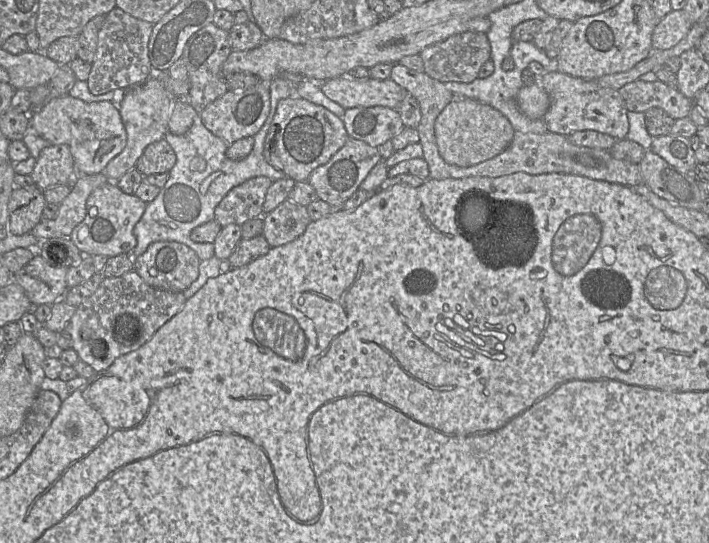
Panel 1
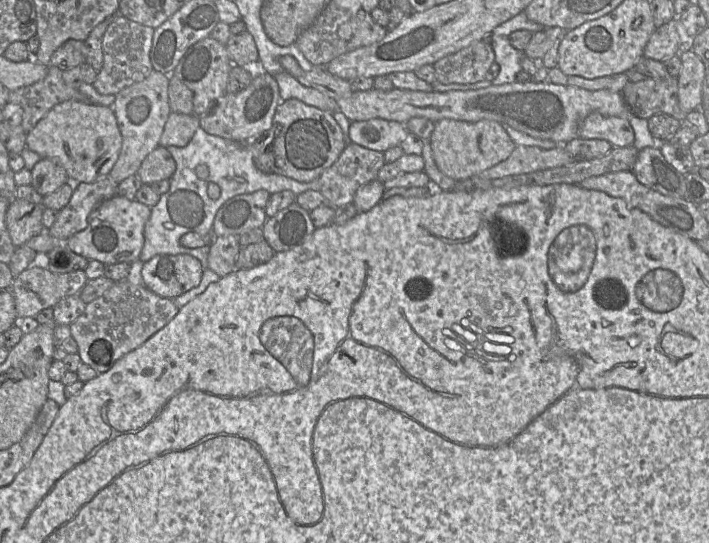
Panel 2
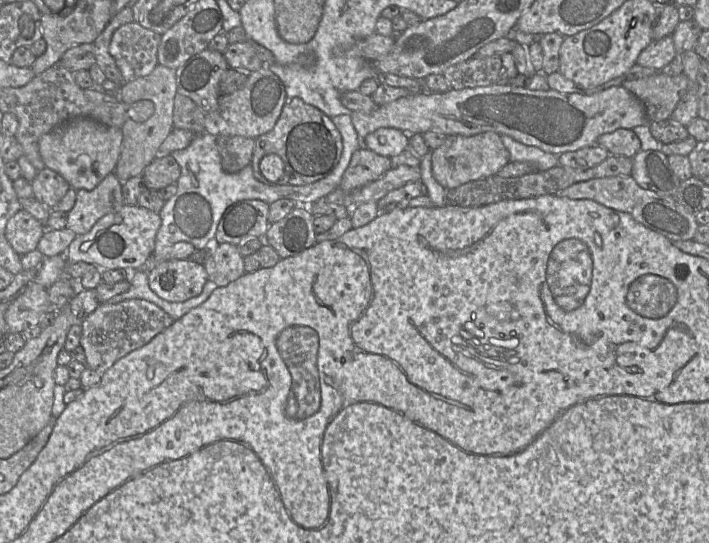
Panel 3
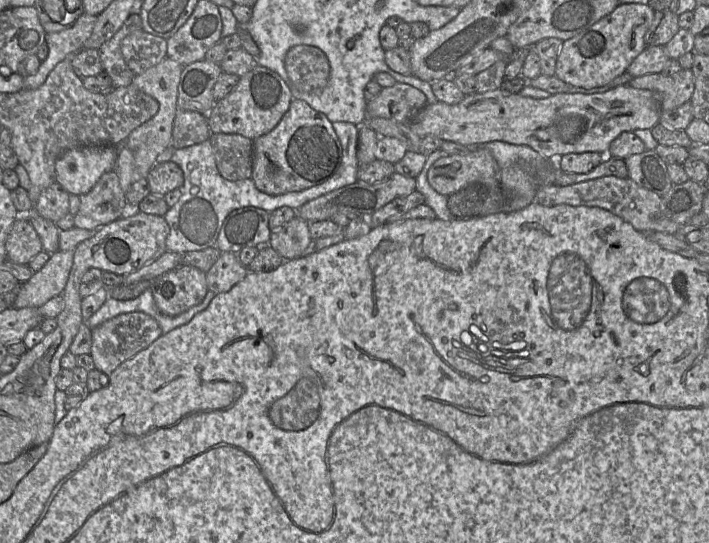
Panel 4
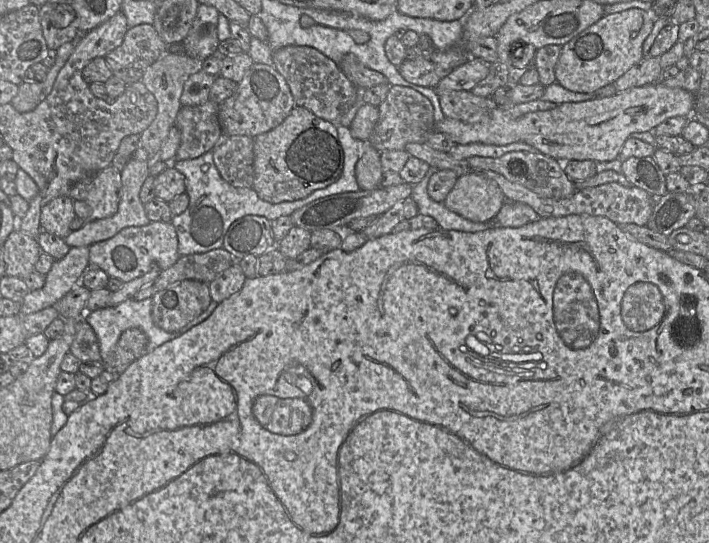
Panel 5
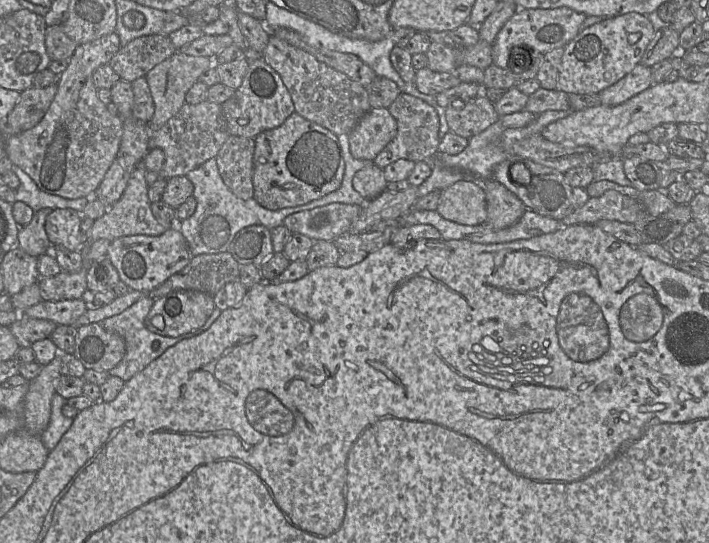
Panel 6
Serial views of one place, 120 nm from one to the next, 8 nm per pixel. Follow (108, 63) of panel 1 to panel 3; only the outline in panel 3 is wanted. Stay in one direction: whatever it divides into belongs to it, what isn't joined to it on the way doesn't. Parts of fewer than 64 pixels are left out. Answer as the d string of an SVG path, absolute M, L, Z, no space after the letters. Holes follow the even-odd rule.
M135 21L120 26L113 33L109 52L121 71L124 82L147 76L152 72L156 65L158 65L157 51L160 40L160 34L142 27Z

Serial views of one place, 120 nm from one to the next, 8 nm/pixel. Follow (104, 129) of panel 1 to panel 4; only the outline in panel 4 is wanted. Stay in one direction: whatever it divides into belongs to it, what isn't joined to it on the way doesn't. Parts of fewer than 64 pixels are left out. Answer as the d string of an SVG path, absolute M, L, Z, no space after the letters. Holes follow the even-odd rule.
M116 145L69 149L55 162L56 181L69 194L87 194L104 173L115 170L117 155Z

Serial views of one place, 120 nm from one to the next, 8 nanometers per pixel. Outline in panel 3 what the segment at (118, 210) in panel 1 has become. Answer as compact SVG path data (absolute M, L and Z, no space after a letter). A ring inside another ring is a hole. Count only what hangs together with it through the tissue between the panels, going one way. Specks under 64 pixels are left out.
M125 204L118 212L100 218L88 233L77 235L65 252L66 260L90 263L100 269L139 270L153 255L161 223L159 213L139 205Z

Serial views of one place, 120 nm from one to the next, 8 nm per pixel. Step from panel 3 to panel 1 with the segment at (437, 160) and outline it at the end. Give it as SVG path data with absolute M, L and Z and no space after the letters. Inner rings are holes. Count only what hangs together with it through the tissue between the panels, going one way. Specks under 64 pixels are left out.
M454 97L435 121L435 137L443 160L458 167L470 167L494 158L511 143L514 129L510 121L493 107L465 97Z

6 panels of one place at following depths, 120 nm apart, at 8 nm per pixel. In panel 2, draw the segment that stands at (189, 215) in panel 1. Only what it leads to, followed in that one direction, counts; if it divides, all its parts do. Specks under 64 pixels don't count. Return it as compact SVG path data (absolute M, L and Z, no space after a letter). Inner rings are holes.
M198 127L190 142L184 147L166 147L176 162L176 170L170 178L169 190L160 196L158 203L151 208L151 215L144 228L144 246L139 259L131 263L127 280L135 285L144 286L142 268L145 262L158 254L189 254L198 260L204 267L201 282L198 286L172 299L180 309L213 282L221 277L207 268L210 245L198 248L186 248L181 245L180 238L188 233L195 232L202 236L213 236L212 228L219 208L229 199L258 190L266 190L270 194L288 190L299 195L308 190L319 191L319 179L311 182L299 182L293 178L258 170L254 164L252 143L246 144L210 135L203 128ZM198 165L207 165L209 175L201 179L196 174Z

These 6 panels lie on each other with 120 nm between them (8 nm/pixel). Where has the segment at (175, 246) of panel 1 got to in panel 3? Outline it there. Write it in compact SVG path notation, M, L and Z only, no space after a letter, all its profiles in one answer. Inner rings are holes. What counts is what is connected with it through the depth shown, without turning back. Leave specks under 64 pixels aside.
M169 260L150 270L148 281L152 291L160 298L169 302L183 302L202 292L208 274L203 262Z

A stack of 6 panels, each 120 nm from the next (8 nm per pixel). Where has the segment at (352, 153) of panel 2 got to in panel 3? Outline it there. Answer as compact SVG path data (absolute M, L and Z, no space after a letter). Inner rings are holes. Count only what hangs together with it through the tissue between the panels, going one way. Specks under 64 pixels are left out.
M357 149L351 157L339 188L352 191L379 179L391 169L390 162L389 157L381 156L369 149Z

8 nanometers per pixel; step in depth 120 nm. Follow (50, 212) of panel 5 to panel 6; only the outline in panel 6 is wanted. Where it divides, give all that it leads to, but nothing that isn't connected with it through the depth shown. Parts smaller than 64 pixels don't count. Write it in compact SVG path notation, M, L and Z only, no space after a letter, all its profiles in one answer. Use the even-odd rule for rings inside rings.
M71 208L53 209L45 222L45 231L52 246L62 246L70 251L79 251L86 244L81 231L82 213Z

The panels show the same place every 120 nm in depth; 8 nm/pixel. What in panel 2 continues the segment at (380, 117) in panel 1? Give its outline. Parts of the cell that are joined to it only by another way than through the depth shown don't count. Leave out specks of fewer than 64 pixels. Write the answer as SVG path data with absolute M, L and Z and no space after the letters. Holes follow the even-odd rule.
M381 118L354 121L349 127L351 142L382 153L400 146L407 132L405 124Z

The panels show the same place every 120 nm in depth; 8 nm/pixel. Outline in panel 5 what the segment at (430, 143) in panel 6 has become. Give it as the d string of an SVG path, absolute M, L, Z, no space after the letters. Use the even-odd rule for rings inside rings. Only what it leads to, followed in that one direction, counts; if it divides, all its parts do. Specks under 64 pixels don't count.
M391 85L386 99L377 106L379 118L368 141L379 152L405 150L409 143L426 143L435 128L431 101L412 88Z

